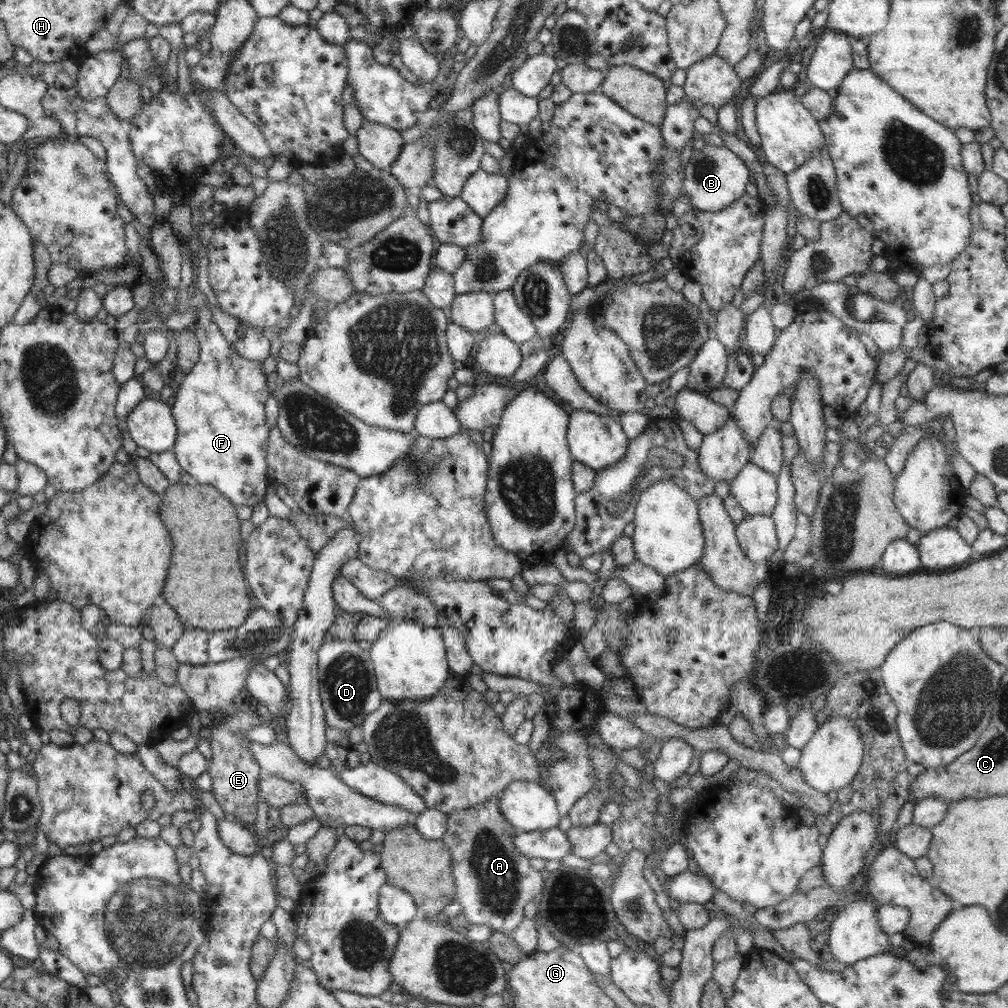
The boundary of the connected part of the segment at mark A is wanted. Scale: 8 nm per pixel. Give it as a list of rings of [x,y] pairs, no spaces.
[[[500,796],[448,815],[443,841],[451,854],[455,902],[461,904],[467,925],[484,924],[511,937],[524,920],[524,906],[542,892],[545,873],[534,869],[512,842],[514,828],[499,811]]]

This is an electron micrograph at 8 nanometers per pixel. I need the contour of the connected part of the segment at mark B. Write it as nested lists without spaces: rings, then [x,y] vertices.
[[[699,144],[694,148],[686,164],[682,194],[690,199],[691,207],[694,209],[718,212],[733,204],[734,200],[739,200],[746,193],[745,188],[751,175],[746,163],[724,144],[721,146]]]

